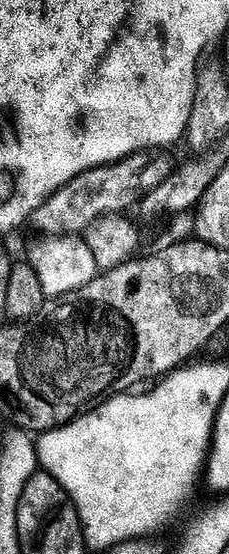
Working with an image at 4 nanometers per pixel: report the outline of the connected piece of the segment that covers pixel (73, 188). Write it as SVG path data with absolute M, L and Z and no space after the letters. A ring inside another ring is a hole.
M165 151L133 153L113 165L100 165L86 173L78 172L76 177L71 178L60 191L47 198L33 212L31 225L41 235L81 235L89 224L100 217L128 214L128 209L137 209L145 197L171 176L175 161L169 155Z

